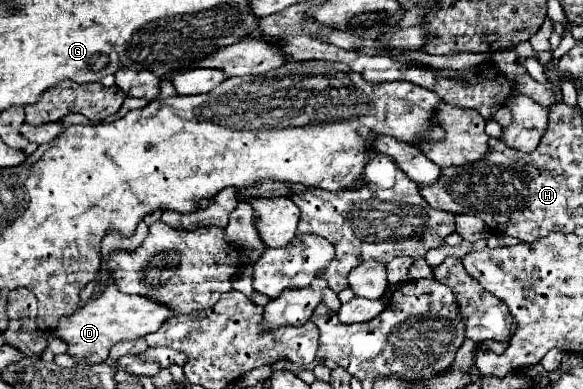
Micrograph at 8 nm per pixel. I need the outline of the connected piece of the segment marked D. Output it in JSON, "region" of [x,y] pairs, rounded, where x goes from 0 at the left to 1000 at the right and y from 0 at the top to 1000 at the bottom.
{"region":[[[182,730],[182,740],[158,771],[151,771],[144,787],[137,787],[127,807],[117,817],[99,823],[99,838],[86,853],[93,869],[103,869],[117,884],[113,910],[120,910],[130,936],[175,936],[185,925],[189,895],[209,874],[237,874],[250,859],[268,853],[278,828],[295,817],[298,802],[285,787],[261,776],[257,766],[244,761],[223,761],[209,756],[199,730]]]}

